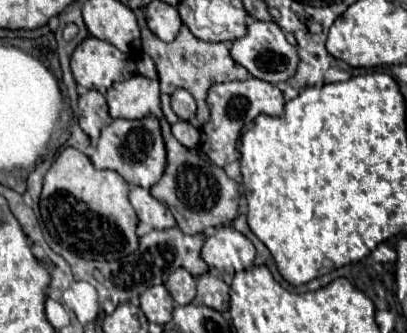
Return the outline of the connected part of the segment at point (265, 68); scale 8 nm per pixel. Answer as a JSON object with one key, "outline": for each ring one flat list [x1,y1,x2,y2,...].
{"outline":[[251,21,247,27,247,35,233,41,231,57,239,65,243,65,253,77,275,83,275,85,291,79,299,65,297,49,285,39,285,33,281,31,281,27,275,21]]}

